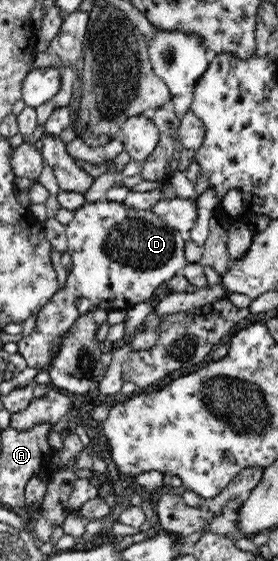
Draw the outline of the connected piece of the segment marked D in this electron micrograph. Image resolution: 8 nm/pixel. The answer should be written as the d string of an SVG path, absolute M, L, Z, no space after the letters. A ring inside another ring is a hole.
M101 200L80 206L73 213L73 220L65 226L68 237L67 252L72 259L72 269L67 274L66 284L59 288L36 314L36 326L32 332L17 342L17 352L26 359L28 367L44 368L44 364L50 360L52 342L72 327L74 319L80 315L75 306L80 297L87 298L106 312L128 309L151 299L159 284L168 282L176 274L181 274L189 263L185 257L186 235L168 226L162 218L150 210L136 210L123 203Z

